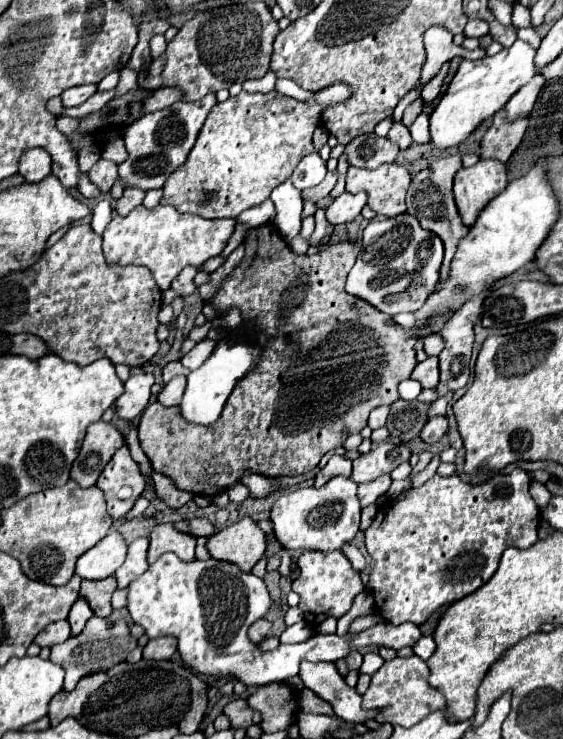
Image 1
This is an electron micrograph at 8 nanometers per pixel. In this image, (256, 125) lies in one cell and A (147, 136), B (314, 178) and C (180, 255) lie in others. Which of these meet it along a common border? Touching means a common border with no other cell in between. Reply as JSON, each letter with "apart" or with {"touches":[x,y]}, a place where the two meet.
{"A":{"touches":[192,146]},"B":{"touches":[299,161]},"C":{"touches":[195,214]}}

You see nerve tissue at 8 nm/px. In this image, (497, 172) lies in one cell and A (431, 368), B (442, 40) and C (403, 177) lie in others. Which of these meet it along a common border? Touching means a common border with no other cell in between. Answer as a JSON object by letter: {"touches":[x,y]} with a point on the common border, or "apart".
{"A":"apart","B":"apart","C":"apart"}

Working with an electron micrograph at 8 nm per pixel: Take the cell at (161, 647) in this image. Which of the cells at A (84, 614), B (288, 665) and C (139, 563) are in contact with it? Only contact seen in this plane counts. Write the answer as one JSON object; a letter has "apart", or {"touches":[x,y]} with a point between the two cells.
{"A":"apart","B":{"touches":[166,636]},"C":"apart"}

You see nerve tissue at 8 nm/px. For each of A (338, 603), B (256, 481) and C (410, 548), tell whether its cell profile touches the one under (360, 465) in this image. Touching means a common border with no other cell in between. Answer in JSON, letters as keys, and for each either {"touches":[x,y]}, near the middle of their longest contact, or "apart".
{"A":"apart","B":"apart","C":"apart"}

